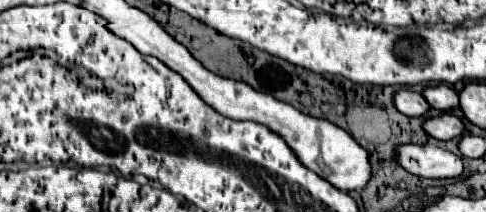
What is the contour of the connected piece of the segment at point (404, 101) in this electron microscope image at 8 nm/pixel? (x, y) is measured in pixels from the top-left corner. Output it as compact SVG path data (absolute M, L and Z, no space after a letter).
M400 89L394 95L394 103L396 103L396 109L408 117L424 117L430 111L430 105L424 99L424 95L408 89Z

